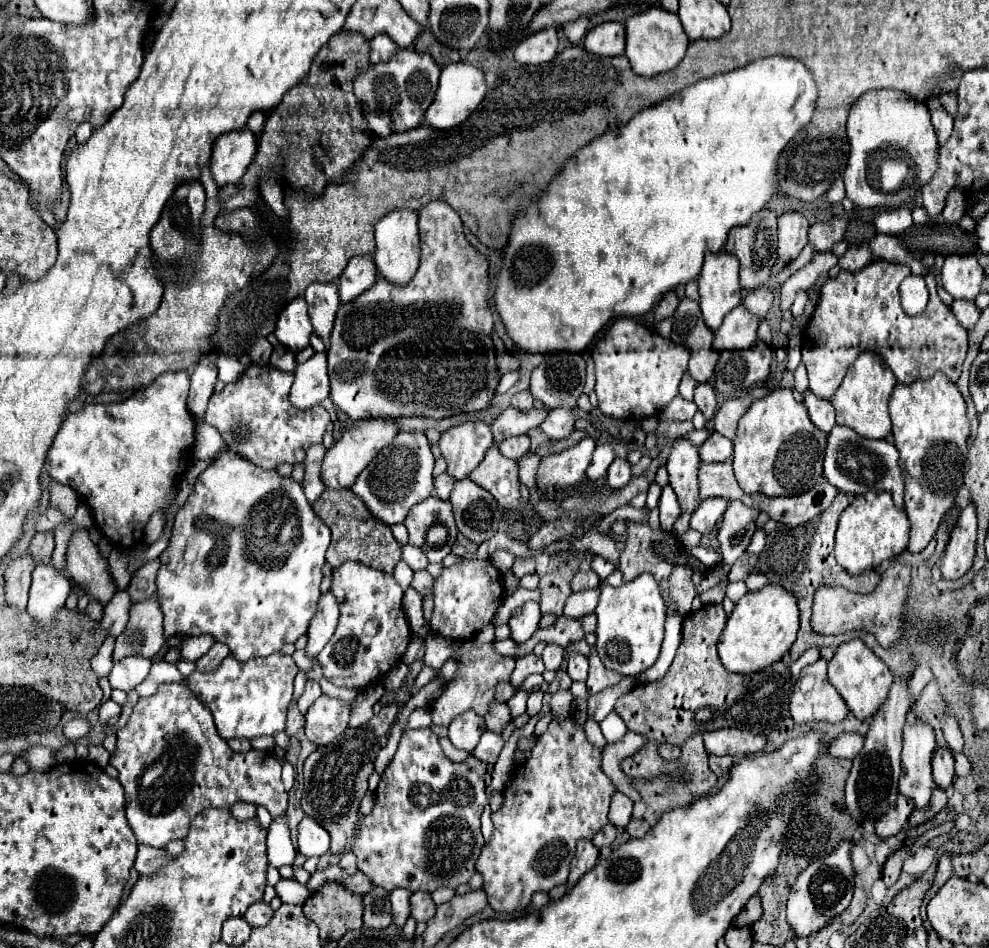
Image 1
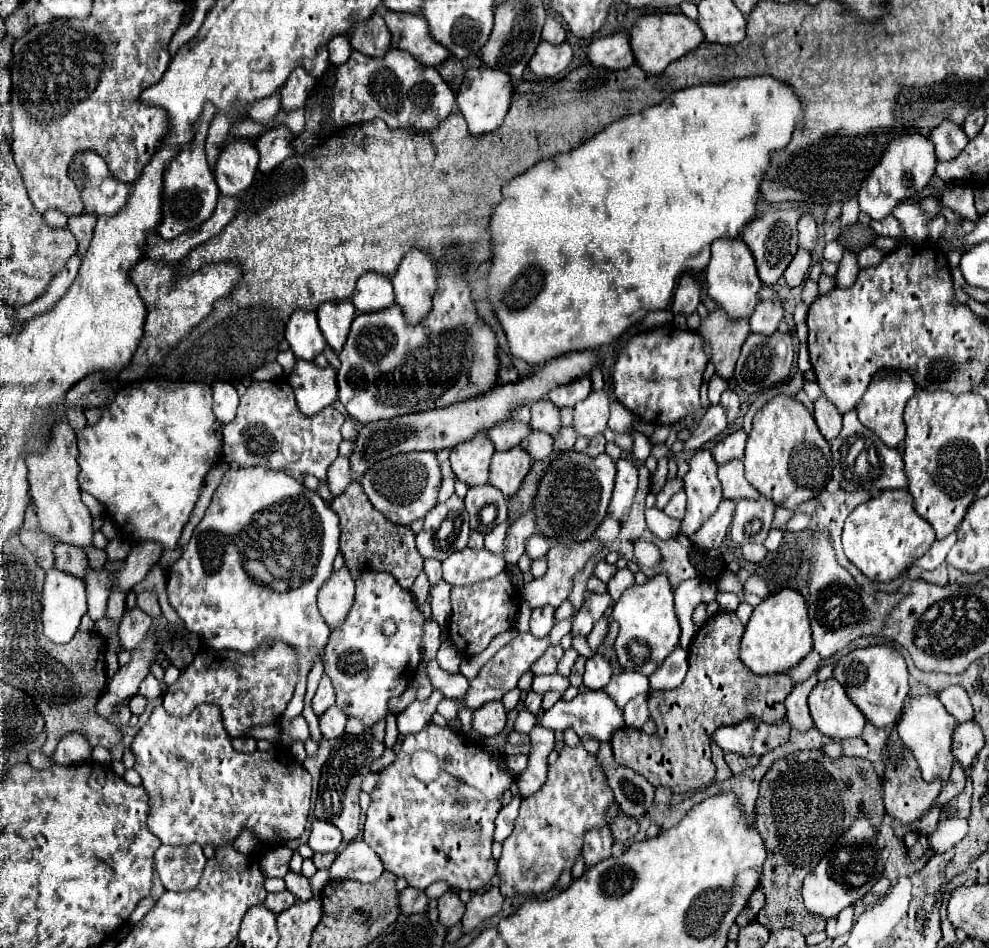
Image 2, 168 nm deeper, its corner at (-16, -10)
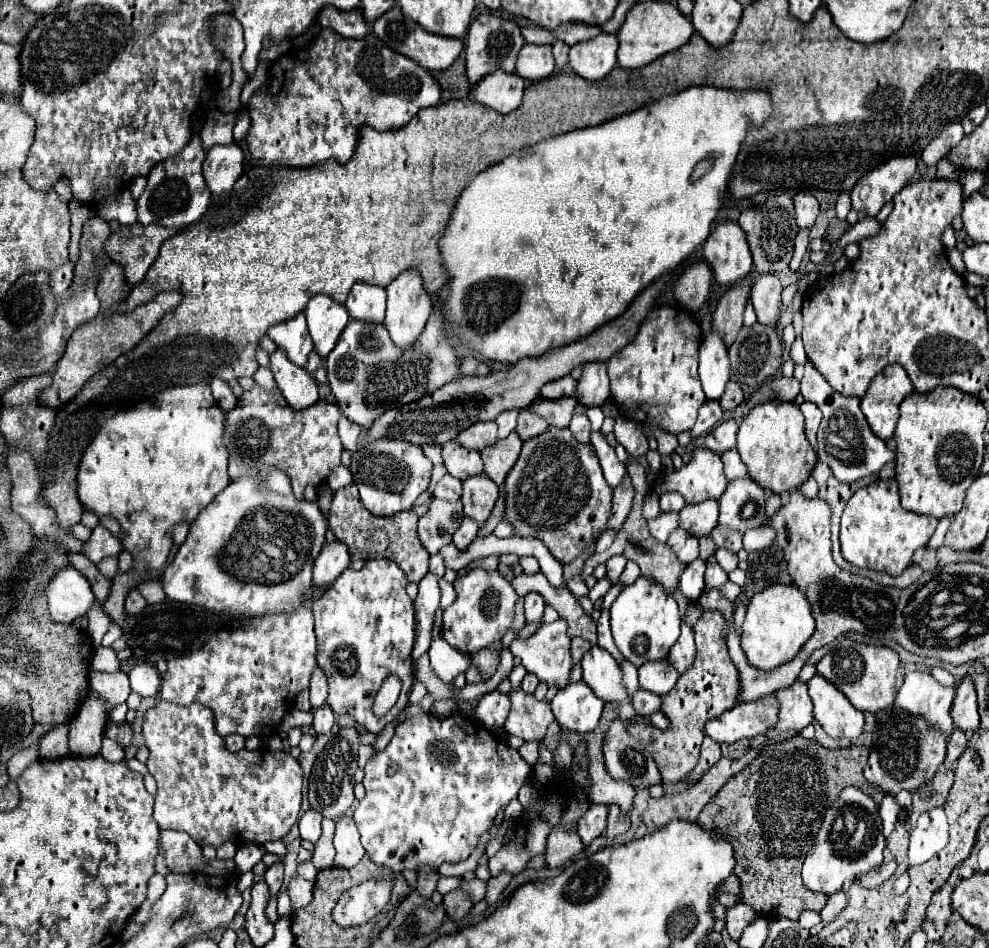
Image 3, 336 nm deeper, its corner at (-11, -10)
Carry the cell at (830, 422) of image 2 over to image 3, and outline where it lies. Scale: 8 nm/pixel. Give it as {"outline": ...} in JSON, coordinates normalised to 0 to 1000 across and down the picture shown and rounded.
{"outline":[[[812,424],[810,428],[810,435],[814,439],[814,460],[818,464],[818,468],[824,473],[826,470],[826,464],[824,464],[824,458],[826,458],[826,451],[828,451],[828,445],[830,445],[830,437],[828,437],[828,430],[820,424]]]}

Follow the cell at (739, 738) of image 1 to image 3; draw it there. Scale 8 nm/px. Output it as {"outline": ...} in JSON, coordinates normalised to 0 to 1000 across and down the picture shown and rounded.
{"outline":[[[774,734],[759,741],[749,741],[747,745],[741,745],[729,755],[717,759],[713,772],[727,785],[729,783],[739,785],[749,778],[774,774],[778,768],[786,764],[786,753],[788,753],[786,738],[782,734]]]}

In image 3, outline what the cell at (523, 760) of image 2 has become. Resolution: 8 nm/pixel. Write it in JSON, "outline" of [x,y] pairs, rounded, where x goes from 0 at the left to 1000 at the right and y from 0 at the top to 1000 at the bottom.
{"outline":[[[545,781],[531,783],[531,785],[525,789],[525,793],[529,795],[529,800],[531,800],[537,808],[541,808],[541,806],[545,804]]]}

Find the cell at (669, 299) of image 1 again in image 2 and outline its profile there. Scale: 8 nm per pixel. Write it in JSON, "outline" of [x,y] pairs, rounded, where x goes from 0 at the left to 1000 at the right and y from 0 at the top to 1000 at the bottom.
{"outline":[[[690,291],[681,310],[679,329],[698,333],[700,329],[704,329],[706,321],[708,321],[708,300],[700,291]]]}

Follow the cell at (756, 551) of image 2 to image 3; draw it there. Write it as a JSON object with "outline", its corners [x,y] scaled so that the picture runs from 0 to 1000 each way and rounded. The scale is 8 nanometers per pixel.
{"outline":[[[727,553],[721,557],[719,568],[721,568],[721,572],[725,576],[731,576],[731,578],[735,578],[739,582],[747,582],[749,576],[751,576],[749,574],[749,561],[739,559],[739,557],[733,557],[733,555],[727,555]]]}

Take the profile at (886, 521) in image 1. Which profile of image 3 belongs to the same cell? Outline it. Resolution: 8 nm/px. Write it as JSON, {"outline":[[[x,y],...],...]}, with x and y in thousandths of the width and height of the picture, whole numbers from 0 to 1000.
{"outline":[[[885,506],[867,517],[854,534],[848,563],[850,584],[862,597],[909,608],[921,595],[925,580],[939,572],[945,555],[947,546],[917,540],[909,532],[909,517],[905,506]]]}

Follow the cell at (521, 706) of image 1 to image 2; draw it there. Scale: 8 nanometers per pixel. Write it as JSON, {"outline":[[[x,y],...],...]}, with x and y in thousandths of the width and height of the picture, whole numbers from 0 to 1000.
{"outline":[[[536,728],[534,734],[532,734],[532,738],[530,738],[530,745],[532,745],[534,751],[538,751],[540,755],[544,755],[546,753],[546,747],[548,747],[548,734]]]}

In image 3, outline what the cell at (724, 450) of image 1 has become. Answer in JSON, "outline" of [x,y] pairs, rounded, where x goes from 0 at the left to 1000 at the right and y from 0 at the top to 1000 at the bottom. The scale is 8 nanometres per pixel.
{"outline":[[[733,443],[725,447],[715,460],[713,460],[713,470],[717,475],[723,475],[725,479],[743,473],[743,458],[745,458],[745,445],[743,443]]]}

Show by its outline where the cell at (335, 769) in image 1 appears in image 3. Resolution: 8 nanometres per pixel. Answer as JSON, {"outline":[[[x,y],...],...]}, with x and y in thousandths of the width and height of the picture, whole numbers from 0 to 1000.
{"outline":[[[345,768],[335,783],[325,791],[321,797],[314,819],[312,819],[312,848],[314,852],[323,854],[327,861],[341,865],[349,859],[349,854],[355,850],[357,842],[357,816],[361,812],[361,791],[363,791],[363,774],[359,768]]]}

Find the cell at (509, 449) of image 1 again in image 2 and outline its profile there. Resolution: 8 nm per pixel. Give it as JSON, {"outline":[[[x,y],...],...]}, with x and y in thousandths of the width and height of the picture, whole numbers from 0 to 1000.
{"outline":[[[540,454],[540,458],[536,458],[534,462],[530,462],[530,466],[526,470],[530,470],[528,475],[532,475],[538,485],[550,485],[558,477],[558,466],[560,464],[558,464],[556,458]]]}

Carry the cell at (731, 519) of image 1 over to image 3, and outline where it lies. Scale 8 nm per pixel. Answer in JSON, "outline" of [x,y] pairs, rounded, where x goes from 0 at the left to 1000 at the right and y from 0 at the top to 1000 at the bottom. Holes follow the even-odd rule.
{"outline":[[[743,504],[737,506],[735,517],[727,525],[727,553],[733,553],[741,559],[753,561],[757,557],[765,557],[774,551],[774,517],[759,504]],[[761,527],[765,538],[759,546],[751,546],[751,534]]]}

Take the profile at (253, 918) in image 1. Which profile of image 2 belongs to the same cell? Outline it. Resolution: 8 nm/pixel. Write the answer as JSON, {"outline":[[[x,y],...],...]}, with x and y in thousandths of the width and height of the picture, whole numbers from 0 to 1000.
{"outline":[[[283,941],[283,943],[271,943],[271,947],[269,947],[269,958],[275,962],[277,960],[277,964],[283,964],[283,962],[287,962],[287,960],[291,960],[295,954],[299,951],[299,947],[295,945],[295,943],[291,943],[291,941]]]}

